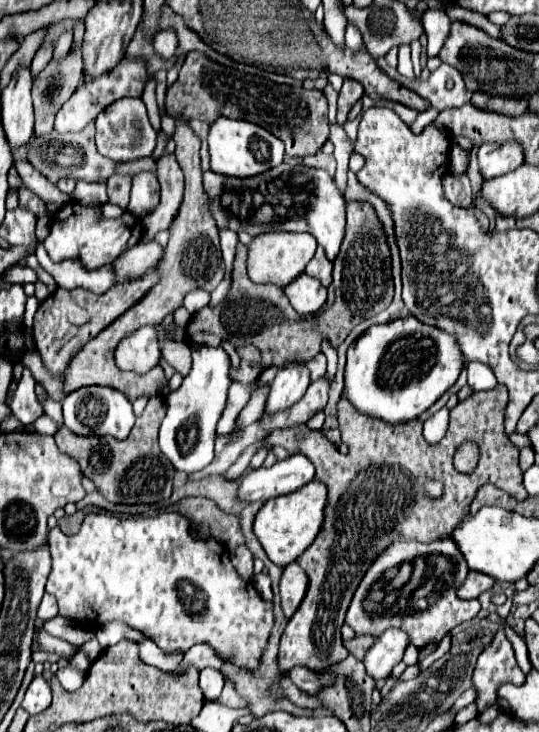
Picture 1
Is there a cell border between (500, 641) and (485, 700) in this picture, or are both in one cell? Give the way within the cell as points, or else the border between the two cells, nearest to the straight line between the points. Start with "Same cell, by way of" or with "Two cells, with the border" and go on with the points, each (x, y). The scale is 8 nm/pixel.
Same cell, by way of (490, 655), (486, 685)

